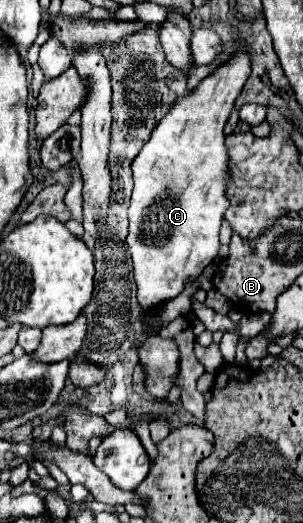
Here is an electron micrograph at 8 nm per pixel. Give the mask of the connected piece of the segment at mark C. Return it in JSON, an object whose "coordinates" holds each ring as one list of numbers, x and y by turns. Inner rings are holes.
{"coordinates":[[241,51,229,63,221,65,213,75,203,79,193,93,177,99,177,103,159,121,151,139,145,143,131,165,135,187,129,207,127,249,133,261,137,301,143,315,159,311,165,301,177,297,183,287,193,283,193,279,203,273,203,269,215,259,219,251,219,227,223,221,223,213,229,207,229,201,225,197,225,169,229,165,229,157,225,149,223,127,235,107,235,99,241,93,245,79,249,77,249,71,249,55]]}

